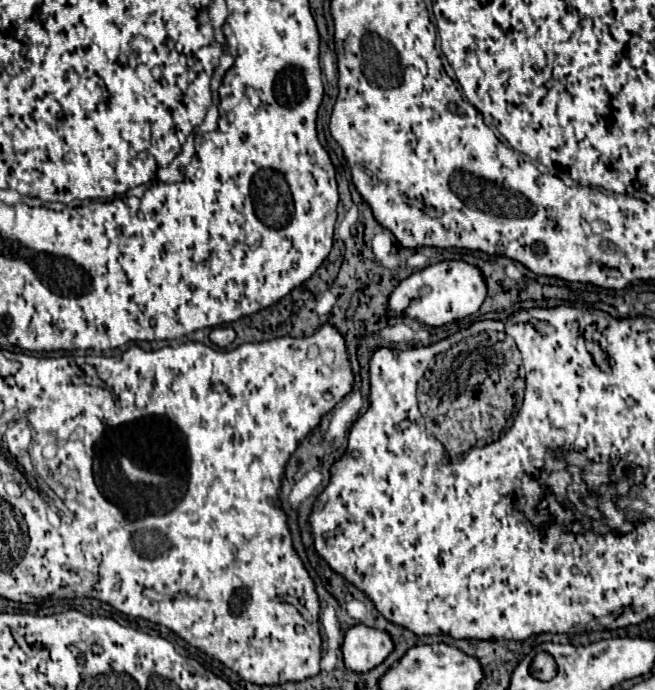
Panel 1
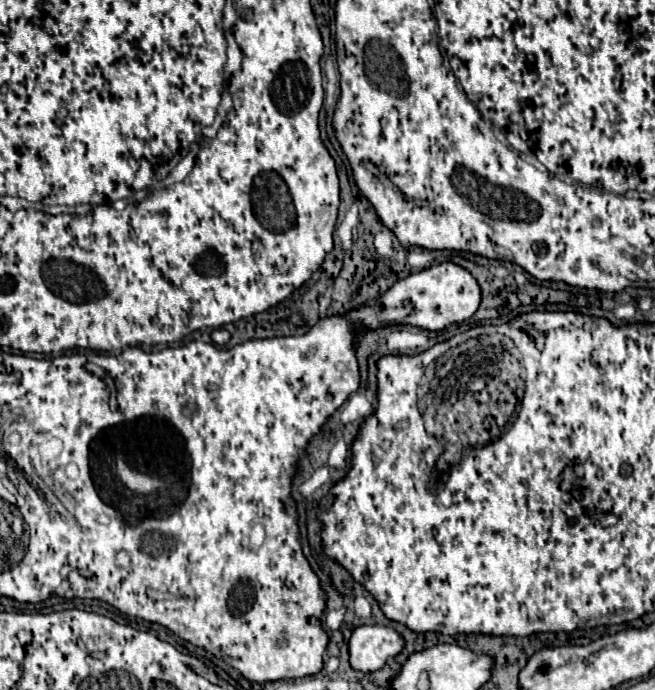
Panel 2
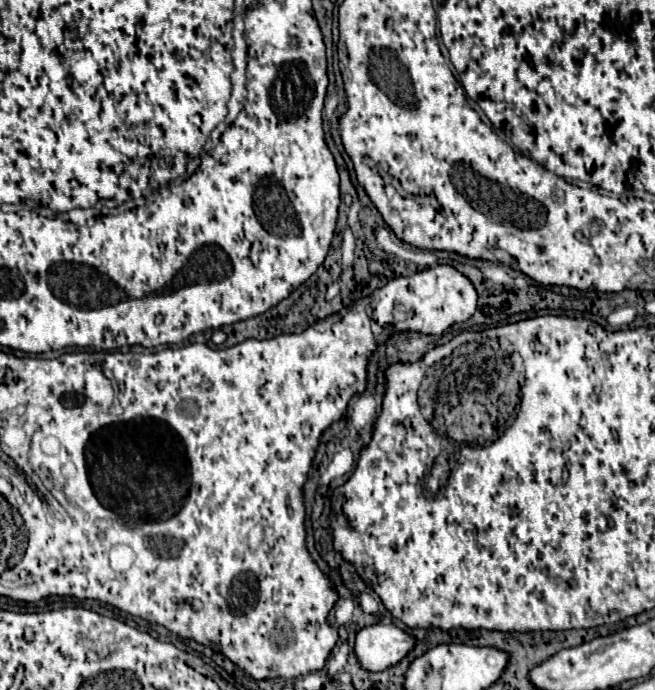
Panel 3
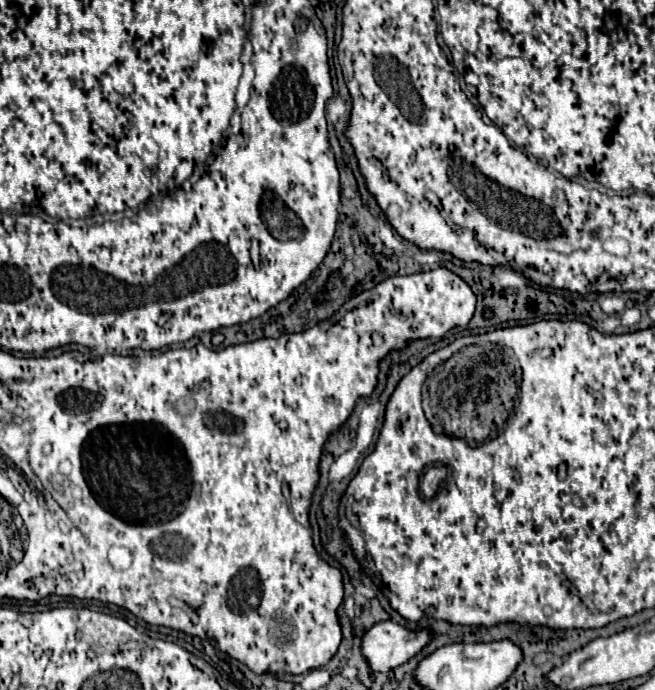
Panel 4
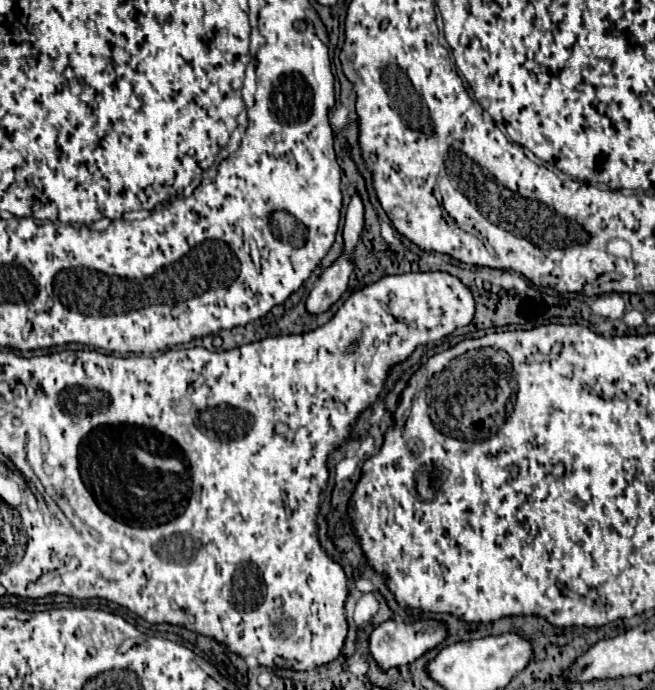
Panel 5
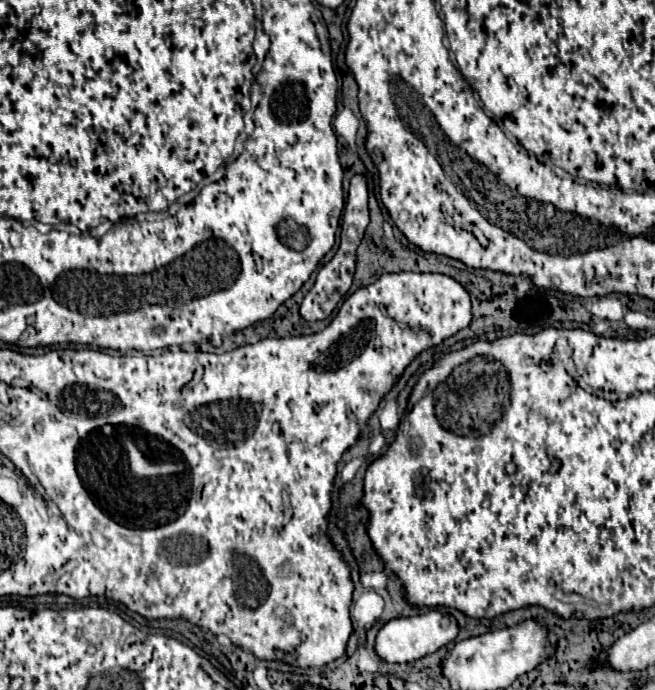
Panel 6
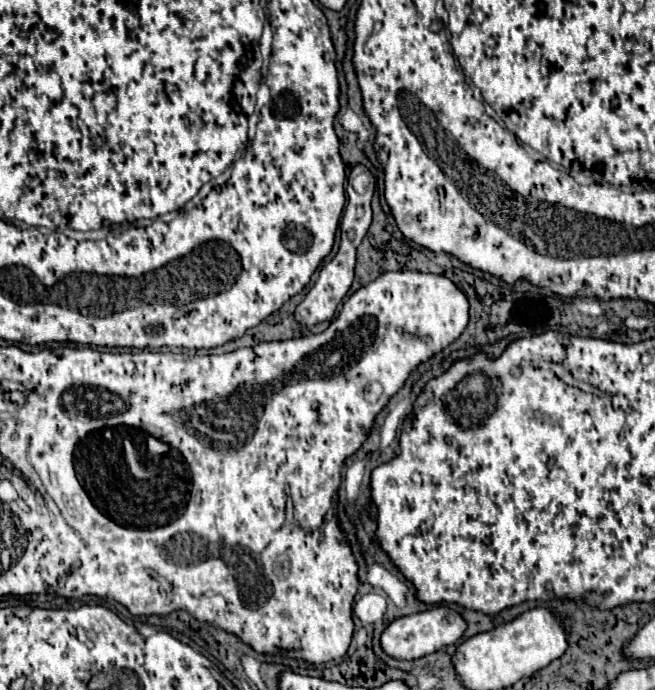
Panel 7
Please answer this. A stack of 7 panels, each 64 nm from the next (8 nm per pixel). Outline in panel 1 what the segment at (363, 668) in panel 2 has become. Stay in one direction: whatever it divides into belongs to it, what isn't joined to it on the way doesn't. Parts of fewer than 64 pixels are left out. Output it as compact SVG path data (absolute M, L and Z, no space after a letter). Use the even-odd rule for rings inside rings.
M364 624L352 626L342 644L344 664L354 672L368 672L382 664L394 650L392 636L386 630L376 630Z

